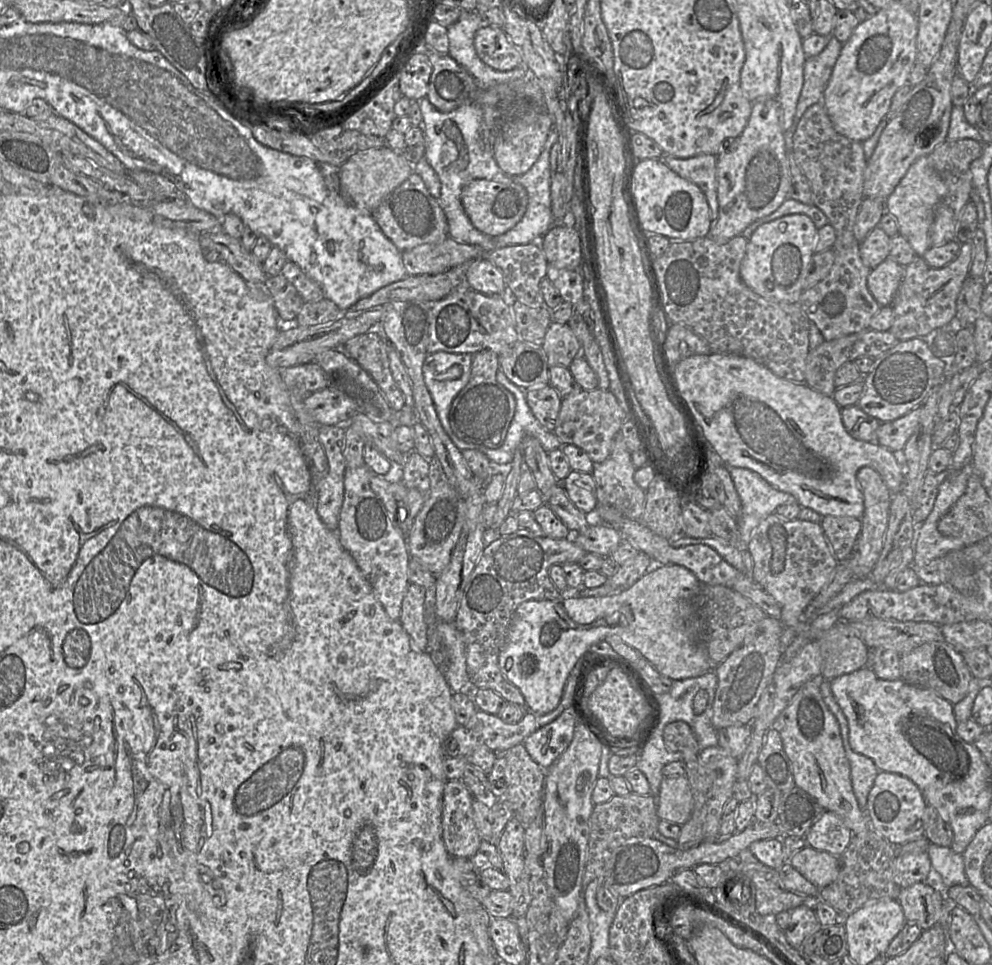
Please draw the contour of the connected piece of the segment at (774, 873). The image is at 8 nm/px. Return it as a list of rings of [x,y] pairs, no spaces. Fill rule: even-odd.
[[[746,848],[737,855],[719,863],[725,872],[749,880],[755,899],[755,909],[760,915],[779,914],[800,905],[815,908],[819,896],[800,895],[781,888],[778,869],[760,862]]]

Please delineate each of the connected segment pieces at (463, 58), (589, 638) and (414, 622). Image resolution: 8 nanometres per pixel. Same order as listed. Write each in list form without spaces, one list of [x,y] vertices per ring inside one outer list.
[[[463,10],[462,14],[460,15],[459,19],[447,27],[448,29],[448,38],[449,38],[449,52],[448,54],[460,65],[462,66],[467,72],[469,72],[475,79],[480,83],[480,85],[497,85],[499,83],[508,81],[508,80],[515,80],[518,78],[523,77],[527,74],[527,67],[523,63],[523,57],[522,57],[522,63],[518,65],[516,68],[509,70],[509,71],[498,71],[490,66],[486,65],[477,55],[475,46],[474,46],[474,37],[476,34],[476,31],[483,27],[484,25],[490,25],[488,23],[485,23],[484,20],[481,18],[481,16],[478,14],[476,10]]]
[[[668,564],[646,573],[630,588],[615,595],[525,601],[517,607],[511,619],[499,654],[500,670],[521,691],[526,710],[538,715],[547,714],[558,707],[566,681],[576,663],[592,652],[589,649],[593,644],[608,637],[619,638],[635,648],[659,673],[673,680],[700,676],[714,668],[708,658],[707,648],[699,638],[697,617],[692,606],[692,600],[702,584],[689,569]]]
[[[409,584],[397,619],[410,638],[414,651],[425,651],[427,646],[427,592],[416,584]]]

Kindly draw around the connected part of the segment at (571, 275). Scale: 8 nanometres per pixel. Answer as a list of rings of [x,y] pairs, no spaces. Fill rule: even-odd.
[[[549,265],[546,277],[559,291],[564,302],[577,304],[584,300],[584,277],[579,269],[565,269]]]

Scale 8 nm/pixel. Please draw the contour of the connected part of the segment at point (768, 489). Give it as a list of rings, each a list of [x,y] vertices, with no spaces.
[[[729,468],[731,478],[740,497],[742,508],[738,516],[738,548],[744,548],[760,522],[786,503],[797,502],[787,492],[770,485],[758,473],[746,468]]]

